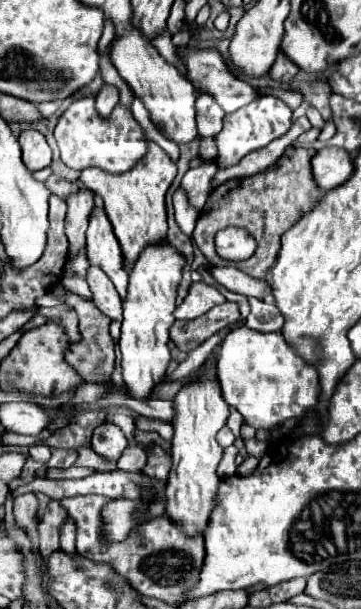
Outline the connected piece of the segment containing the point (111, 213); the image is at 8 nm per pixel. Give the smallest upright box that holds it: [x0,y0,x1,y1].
[80,141,176,269]

